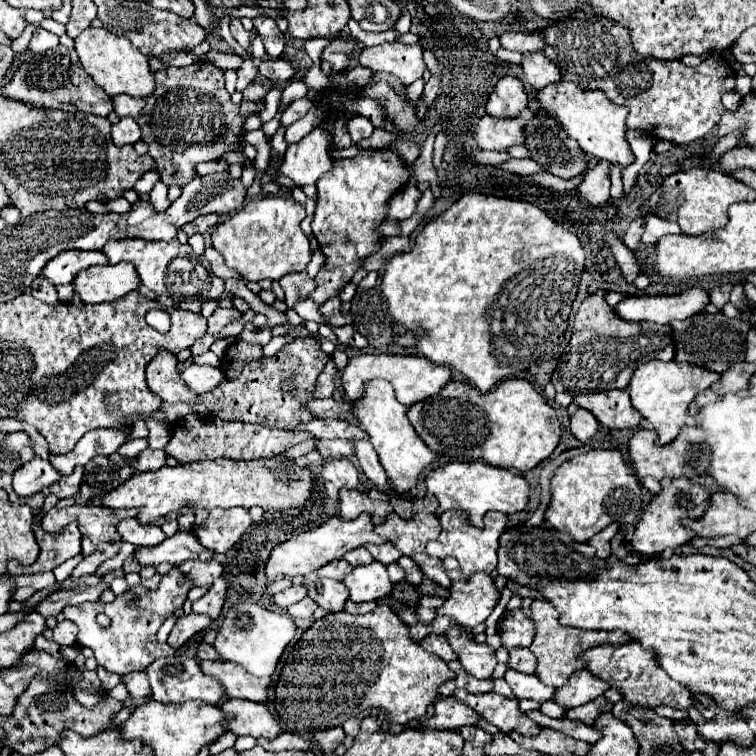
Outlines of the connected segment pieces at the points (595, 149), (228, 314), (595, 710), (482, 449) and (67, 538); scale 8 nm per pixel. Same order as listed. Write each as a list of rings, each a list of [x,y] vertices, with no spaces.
[[[561,79],[541,89],[537,93],[537,101],[539,109],[545,109],[549,117],[555,117],[563,127],[563,131],[575,137],[581,149],[591,157],[619,165],[629,165],[635,161],[635,155],[625,139],[625,119],[629,115],[629,109],[611,103],[603,91],[585,91],[579,89],[575,83]]]
[[[217,307],[217,311],[209,317],[209,333],[213,333],[213,335],[217,335],[227,323],[231,323],[231,321],[235,321],[235,319],[241,319],[241,313],[237,311],[237,309],[221,309],[221,307]]]
[[[601,695],[601,697],[597,697],[595,701],[591,701],[591,703],[587,703],[587,705],[581,705],[581,707],[573,707],[573,709],[569,709],[565,717],[569,717],[569,719],[577,719],[577,721],[583,721],[583,723],[587,723],[587,725],[593,725],[595,719],[597,719],[603,711],[611,711],[611,709],[613,709],[613,703],[607,701],[605,695]]]
[[[525,379],[503,381],[493,391],[479,391],[461,381],[451,381],[435,397],[409,407],[409,421],[417,435],[439,453],[437,465],[453,461],[483,461],[503,469],[529,471],[545,461],[561,439],[555,409]]]
[[[35,523],[33,533],[35,533],[35,537],[39,541],[39,547],[41,547],[39,559],[29,567],[23,567],[17,561],[9,561],[7,573],[11,573],[11,575],[29,575],[29,573],[53,571],[63,561],[67,561],[67,559],[81,553],[81,531],[79,531],[77,523],[67,525],[61,533],[55,533],[55,535],[45,533],[41,529],[41,525]]]

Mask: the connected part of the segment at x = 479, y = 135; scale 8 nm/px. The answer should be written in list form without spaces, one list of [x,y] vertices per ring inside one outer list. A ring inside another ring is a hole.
[[[491,115],[481,117],[475,127],[473,135],[479,149],[487,151],[505,151],[511,145],[523,143],[523,127],[525,119],[497,119]]]

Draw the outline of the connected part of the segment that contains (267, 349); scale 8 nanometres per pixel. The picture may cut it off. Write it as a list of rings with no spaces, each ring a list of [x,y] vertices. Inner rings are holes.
[[[273,337],[267,345],[263,345],[263,357],[273,357],[283,347],[283,343],[287,343],[285,337]]]

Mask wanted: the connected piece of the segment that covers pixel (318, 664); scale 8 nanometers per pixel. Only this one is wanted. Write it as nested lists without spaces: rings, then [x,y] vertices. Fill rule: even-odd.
[[[379,605],[375,611],[365,615],[351,613],[329,613],[309,627],[301,639],[291,649],[291,659],[283,665],[277,687],[273,689],[273,711],[289,733],[299,733],[311,739],[315,731],[343,725],[349,717],[357,717],[361,711],[383,707],[387,711],[389,723],[409,725],[411,721],[423,717],[427,707],[437,701],[439,685],[455,679],[449,665],[435,653],[421,649],[421,645],[411,639],[409,625],[397,617],[389,605]]]

